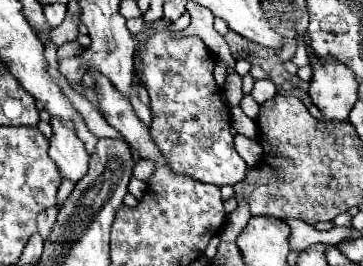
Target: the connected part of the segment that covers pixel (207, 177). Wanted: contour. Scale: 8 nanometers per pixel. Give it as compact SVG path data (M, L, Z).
M168 21L144 25L136 35L140 67L138 79L150 93L152 127L150 135L166 161L176 173L216 187L236 185L246 179L248 165L236 153L230 135L230 107L214 81L214 57L198 35L174 37Z

